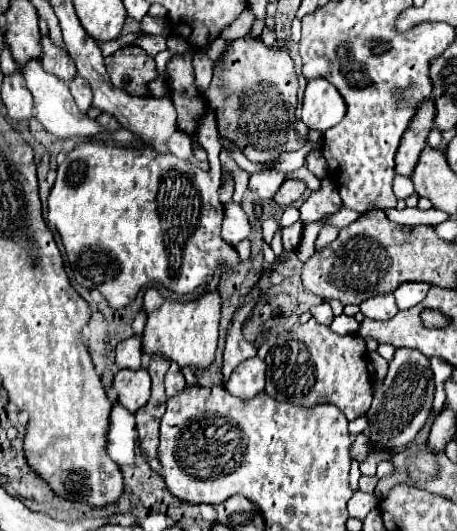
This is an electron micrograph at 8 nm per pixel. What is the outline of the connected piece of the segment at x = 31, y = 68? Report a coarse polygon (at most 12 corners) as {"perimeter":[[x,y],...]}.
{"perimeter":[[22,66],[34,114],[58,138],[106,130],[82,114],[64,80]]}

